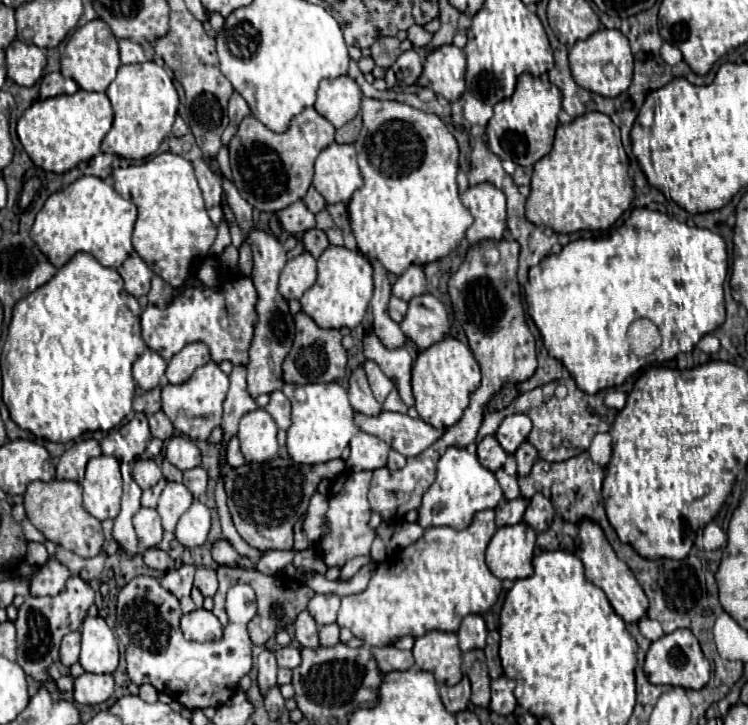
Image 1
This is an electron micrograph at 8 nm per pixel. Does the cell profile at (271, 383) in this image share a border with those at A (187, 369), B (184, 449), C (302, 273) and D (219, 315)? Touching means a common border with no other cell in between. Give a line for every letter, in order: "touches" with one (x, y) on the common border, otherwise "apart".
A: apart
B: apart
C: touches (278, 283)
D: touches (257, 319)

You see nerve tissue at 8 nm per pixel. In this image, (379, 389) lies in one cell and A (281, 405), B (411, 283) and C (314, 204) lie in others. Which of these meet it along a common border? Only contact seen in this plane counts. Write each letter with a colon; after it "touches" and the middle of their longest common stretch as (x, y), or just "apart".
A: apart
B: apart
C: apart

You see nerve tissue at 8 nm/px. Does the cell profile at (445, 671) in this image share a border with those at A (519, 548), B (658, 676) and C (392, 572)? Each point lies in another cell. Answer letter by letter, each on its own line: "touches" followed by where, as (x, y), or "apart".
A: apart
B: apart
C: touches (436, 629)

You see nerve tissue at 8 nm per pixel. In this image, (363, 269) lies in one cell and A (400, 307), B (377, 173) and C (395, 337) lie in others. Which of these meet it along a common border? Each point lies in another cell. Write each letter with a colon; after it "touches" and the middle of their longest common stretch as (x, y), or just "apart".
A: apart
B: touches (363, 255)
C: touches (373, 283)

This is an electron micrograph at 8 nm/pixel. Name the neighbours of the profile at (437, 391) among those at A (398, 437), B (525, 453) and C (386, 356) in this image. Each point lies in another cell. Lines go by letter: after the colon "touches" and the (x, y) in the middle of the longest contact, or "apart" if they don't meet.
A: touches (430, 424)
B: apart
C: touches (410, 383)

